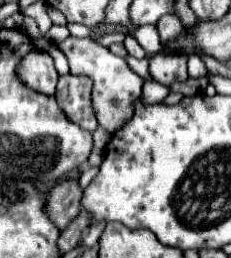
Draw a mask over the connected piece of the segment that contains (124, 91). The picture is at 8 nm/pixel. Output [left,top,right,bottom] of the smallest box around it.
[55,37,143,134]

